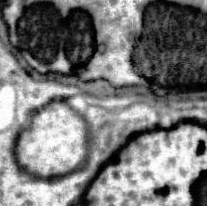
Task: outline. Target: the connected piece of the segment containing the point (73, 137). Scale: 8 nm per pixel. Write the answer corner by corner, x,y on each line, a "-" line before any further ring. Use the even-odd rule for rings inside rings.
54,100
32,116
32,122
26,130
20,132
16,142
16,160
32,176
54,178
74,172
82,166
88,152
86,142
86,122
78,116
64,100

